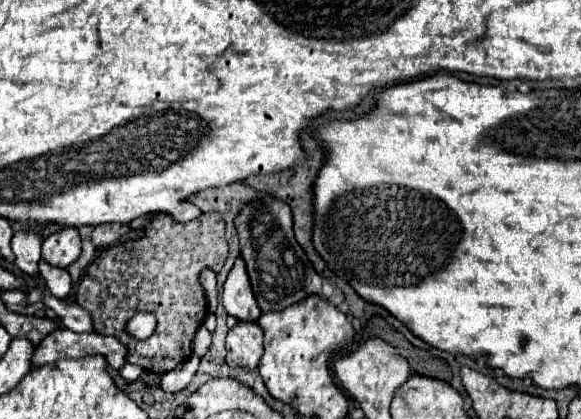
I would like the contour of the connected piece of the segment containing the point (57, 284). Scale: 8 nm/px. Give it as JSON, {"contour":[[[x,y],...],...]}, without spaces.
{"contour":[[[43,258],[39,261],[39,271],[49,287],[49,291],[59,297],[59,299],[65,299],[69,293],[71,293],[71,277],[65,269],[55,269],[51,267],[49,263],[43,261]]]}

